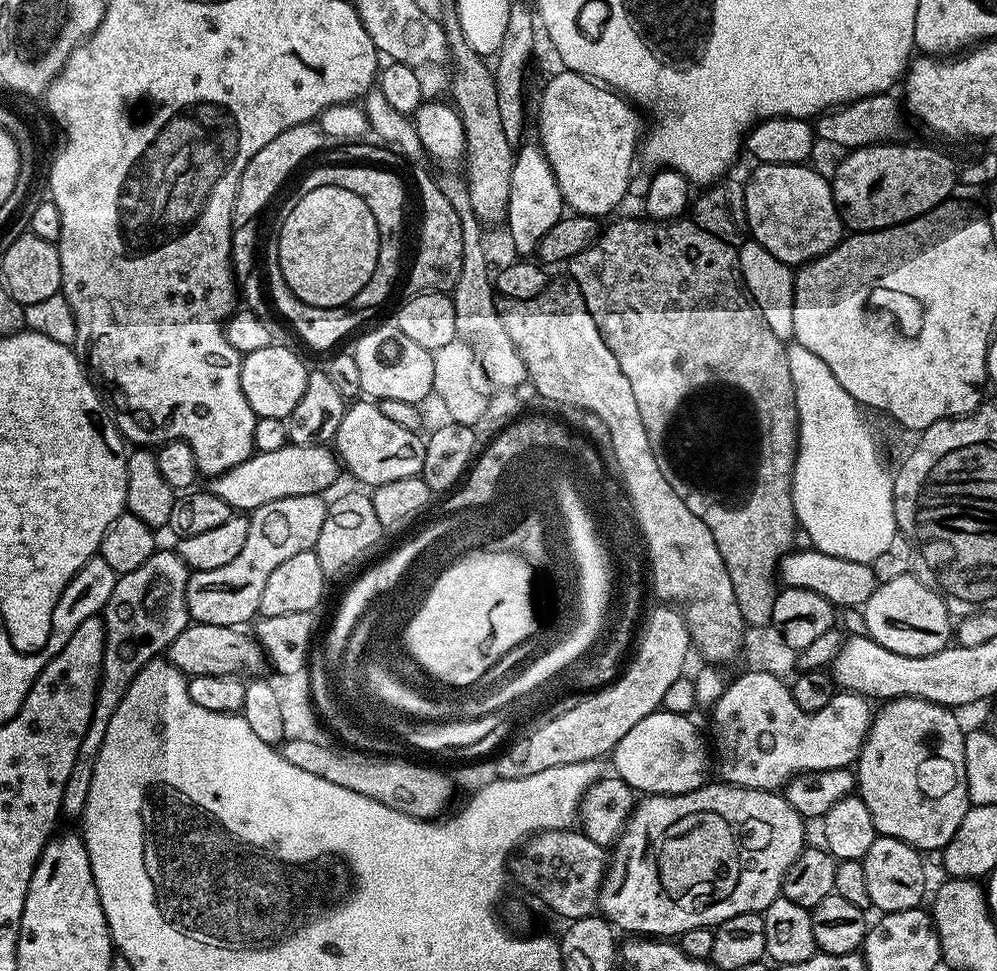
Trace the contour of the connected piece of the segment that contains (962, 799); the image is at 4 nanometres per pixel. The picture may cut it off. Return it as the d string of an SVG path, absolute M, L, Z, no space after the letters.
M899 696L897 700L885 700L875 709L872 723L868 726L868 737L864 739L864 745L860 751L860 757L855 762L854 771L858 795L864 801L866 810L870 810L870 818L874 822L879 835L898 838L902 842L906 842L911 848L915 848L924 854L929 854L928 852L939 853L954 838L955 831L958 830L962 818L966 816L970 807L968 791L966 790L966 754L964 753L966 728L965 725L960 725L960 720L956 716L959 715L951 708L944 708L941 704L926 702L922 698L914 698L913 696Z

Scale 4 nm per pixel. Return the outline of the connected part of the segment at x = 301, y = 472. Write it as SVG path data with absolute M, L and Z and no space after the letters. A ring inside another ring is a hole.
M288 443L282 446L282 450L273 450L271 454L253 451L246 462L238 462L238 466L211 477L207 481L206 491L222 498L222 502L226 502L237 513L251 514L258 506L266 506L266 502L274 502L278 498L327 493L327 488L339 478L340 472L342 476L342 465L331 447Z

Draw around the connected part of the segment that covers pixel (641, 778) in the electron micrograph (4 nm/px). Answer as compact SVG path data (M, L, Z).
M666 709L651 712L642 718L618 742L610 754L615 775L623 778L633 791L645 795L673 796L690 793L707 783L710 750L689 715L671 713Z

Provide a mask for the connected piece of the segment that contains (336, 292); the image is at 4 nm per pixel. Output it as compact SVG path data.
M320 188L320 192L310 192L307 199L300 203L284 226L281 247L278 250L278 262L284 267L284 276L288 276L288 284L304 296L304 300L312 300L312 304L340 304L340 300L348 300L364 280L368 280L368 272L372 272L372 264L376 264L376 224L372 224L374 215L368 216L366 202L360 204L356 194L348 196L350 190L340 192L341 188Z

